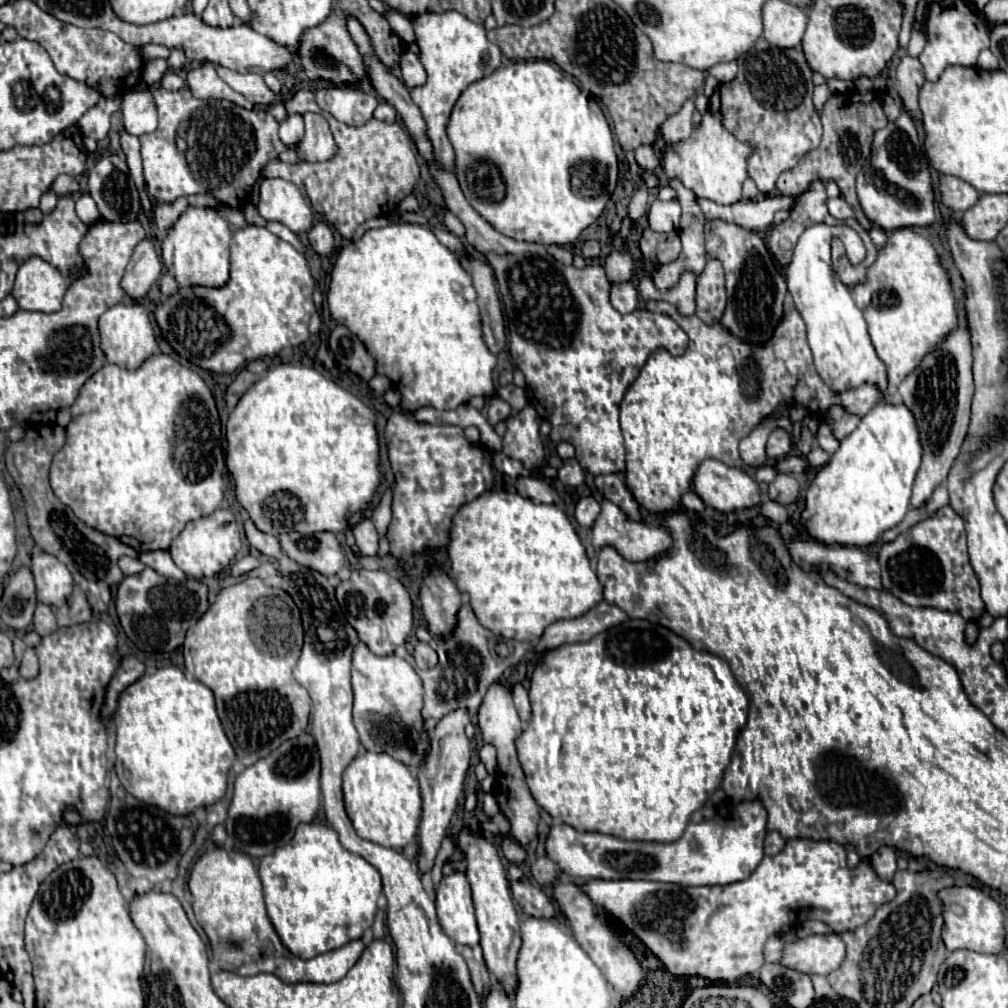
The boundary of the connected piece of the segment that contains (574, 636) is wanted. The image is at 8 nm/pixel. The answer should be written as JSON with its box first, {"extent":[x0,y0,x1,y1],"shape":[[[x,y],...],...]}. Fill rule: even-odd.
{"extent":[533,602,627,652],"shape":[[[599,602],[587,614],[579,618],[553,622],[543,632],[543,636],[539,638],[533,650],[545,652],[569,642],[587,642],[589,638],[593,638],[593,634],[599,634],[601,630],[607,630],[609,626],[615,626],[617,622],[625,622],[625,618],[627,614],[621,608],[607,602]]]}

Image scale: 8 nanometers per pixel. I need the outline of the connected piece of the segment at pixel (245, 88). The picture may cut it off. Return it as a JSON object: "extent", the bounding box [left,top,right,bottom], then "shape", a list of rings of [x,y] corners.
{"extent":[217,66,275,106],"shape":[[[217,66],[217,74],[235,92],[243,94],[253,104],[269,106],[275,100],[275,94],[263,84],[263,76],[261,74],[239,74],[239,72],[233,72],[233,70],[223,68],[223,66]]]}

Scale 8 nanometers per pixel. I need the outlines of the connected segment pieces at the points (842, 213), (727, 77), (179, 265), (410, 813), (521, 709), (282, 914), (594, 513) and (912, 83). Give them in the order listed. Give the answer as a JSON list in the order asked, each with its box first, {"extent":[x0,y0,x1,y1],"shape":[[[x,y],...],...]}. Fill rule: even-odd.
[{"extent":[827,196,853,220],"shape":[[[841,196],[827,200],[827,208],[829,208],[829,214],[837,220],[847,220],[853,216],[853,210],[847,206],[847,202]]]},{"extent":[709,62,737,82],"shape":[[[725,62],[725,64],[717,64],[709,70],[711,76],[715,76],[719,82],[731,82],[737,76],[737,64],[735,62]]]},{"extent":[161,206,231,288],"shape":[[[189,206],[187,212],[181,214],[181,218],[167,232],[167,238],[161,244],[163,264],[183,288],[189,286],[221,288],[229,280],[229,242],[231,242],[229,224],[213,208]]]},{"extent":[343,752,421,850],"shape":[[[369,752],[357,756],[343,774],[343,794],[345,810],[361,838],[395,850],[407,846],[415,838],[421,820],[419,782],[413,778],[411,770],[395,758]]]},{"extent":[511,682,531,724],"shape":[[[517,682],[517,684],[513,684],[511,694],[513,694],[513,702],[517,706],[521,722],[527,724],[529,718],[531,718],[531,704],[529,704],[529,692],[527,692],[527,688],[521,682]]]},{"extent":[259,810,381,960],"shape":[[[319,810],[318,821],[299,824],[293,840],[273,854],[263,856],[259,864],[267,916],[283,946],[303,960],[361,938],[367,926],[367,918],[363,916],[369,916],[371,928],[381,894],[379,872],[367,860],[347,852],[339,844],[337,832],[321,824],[325,823],[322,811]]]},{"extent":[575,496,601,528],"shape":[[[593,496],[581,498],[581,500],[577,502],[577,506],[575,506],[575,518],[577,518],[577,522],[579,522],[581,526],[585,526],[585,528],[591,528],[591,526],[593,526],[595,518],[599,516],[599,512],[601,512],[601,504],[599,504],[599,500],[595,500]]]},{"extent":[897,56,925,122],"shape":[[[903,56],[899,66],[897,66],[897,94],[903,100],[905,110],[917,120],[921,122],[921,110],[917,104],[917,94],[921,90],[921,86],[925,84],[925,74],[923,74],[923,66],[917,58],[911,56]]]}]

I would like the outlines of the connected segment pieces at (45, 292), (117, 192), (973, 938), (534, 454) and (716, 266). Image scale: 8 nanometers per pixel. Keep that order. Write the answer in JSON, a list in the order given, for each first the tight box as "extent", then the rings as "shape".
[{"extent":[13,256,67,312],"shape":[[[39,256],[27,258],[15,278],[13,298],[23,310],[57,312],[65,296],[67,282],[61,272]]]},{"extent":[87,156,141,220],"shape":[[[105,156],[97,160],[97,164],[87,176],[87,186],[105,220],[137,220],[141,212],[139,192],[125,160],[121,160],[119,156]]]},{"extent":[937,886,1005,954],"shape":[[[949,886],[937,892],[943,904],[943,932],[941,938],[949,952],[965,948],[975,952],[999,954],[1005,950],[1005,932],[1003,932],[1003,912],[999,904],[975,886]]]},{"extent":[503,406,545,472],"shape":[[[525,406],[507,420],[507,432],[503,436],[503,452],[519,460],[527,470],[535,472],[539,472],[545,460],[539,426],[539,414],[533,410],[533,406]]]},{"extent":[697,258,725,326],"shape":[[[709,258],[703,274],[697,278],[697,316],[713,326],[725,310],[725,274],[721,262]]]}]

